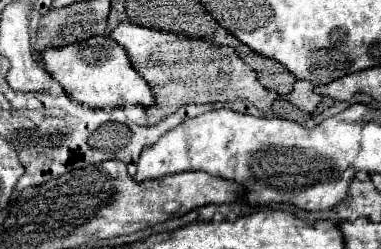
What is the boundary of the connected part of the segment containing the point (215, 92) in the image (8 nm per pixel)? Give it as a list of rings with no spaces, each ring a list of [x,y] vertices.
[[[120,24],[112,30],[110,38],[124,46],[128,52],[130,64],[140,72],[140,76],[148,82],[154,92],[154,106],[146,110],[148,122],[158,124],[166,116],[174,114],[180,106],[186,104],[208,104],[208,102],[234,102],[234,100],[248,100],[264,114],[270,112],[270,106],[276,98],[286,98],[288,102],[296,104],[304,112],[314,112],[320,96],[312,90],[314,86],[308,80],[298,80],[294,90],[286,96],[266,90],[252,68],[228,46],[218,46],[208,40],[196,40],[182,34],[152,30],[136,24]]]

